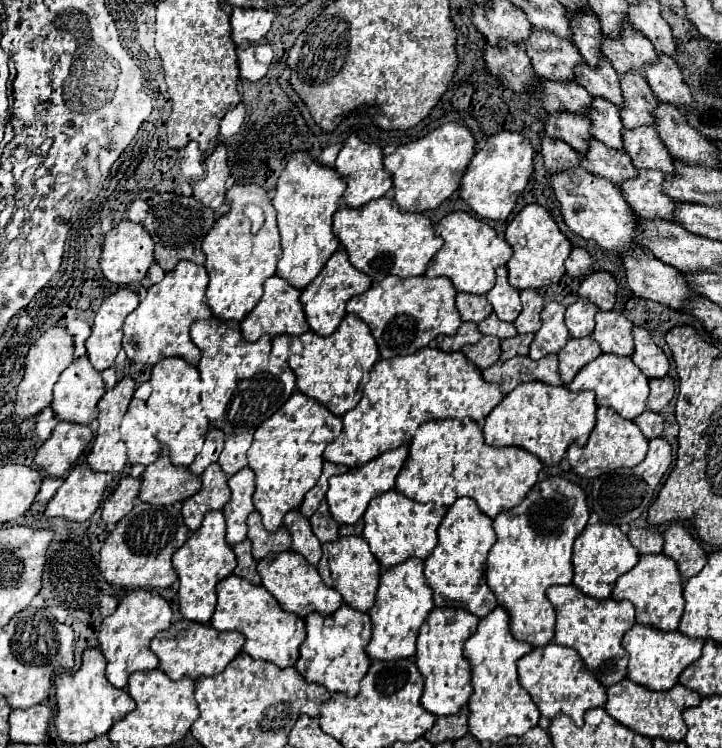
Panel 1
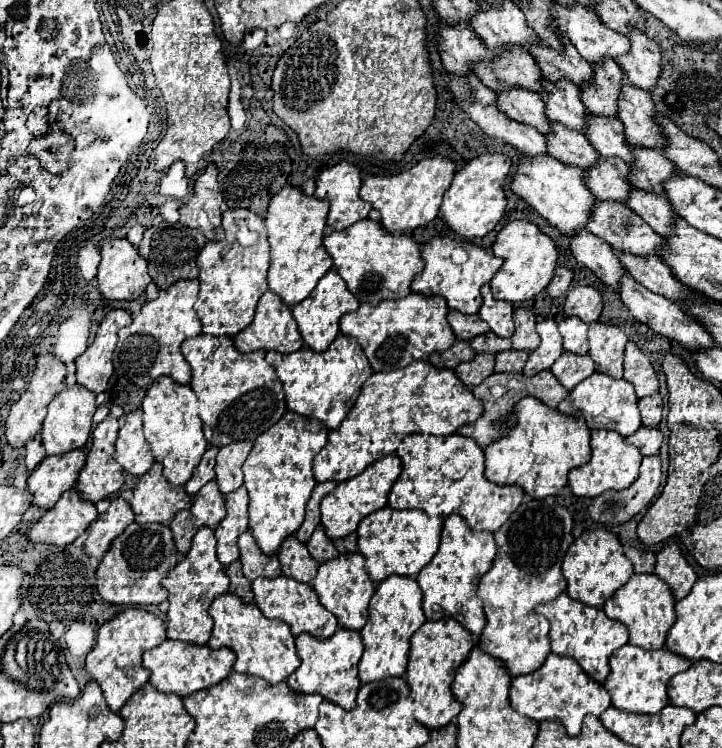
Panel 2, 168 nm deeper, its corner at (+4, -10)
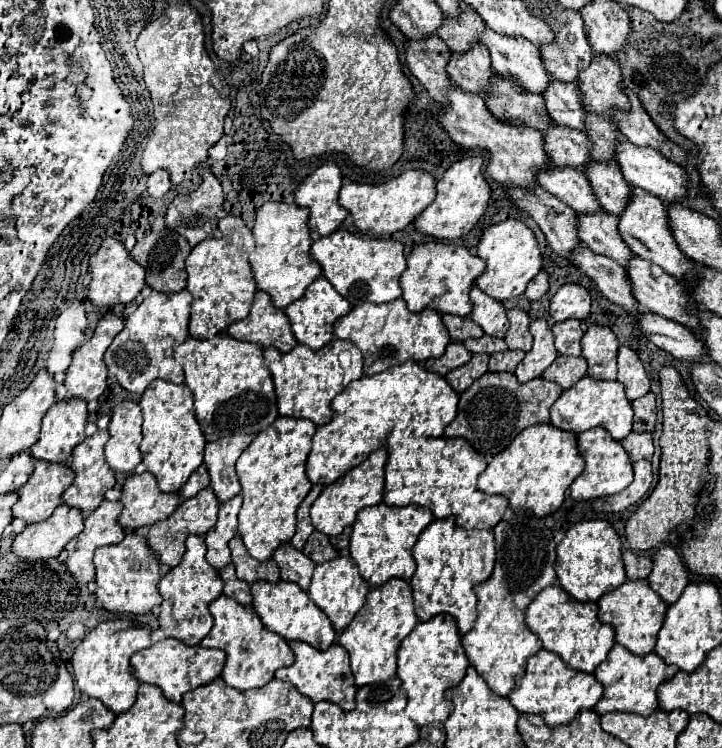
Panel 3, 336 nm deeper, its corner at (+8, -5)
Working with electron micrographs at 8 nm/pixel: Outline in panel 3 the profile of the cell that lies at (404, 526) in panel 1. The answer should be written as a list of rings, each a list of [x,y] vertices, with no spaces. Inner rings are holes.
[[[374,505],[358,511],[358,517],[352,525],[350,537],[350,557],[356,561],[360,575],[372,585],[382,585],[392,577],[410,579],[416,571],[416,561],[412,557],[412,547],[416,545],[420,533],[432,523],[434,515],[430,509],[422,509],[418,505],[408,507],[390,507],[390,505]]]

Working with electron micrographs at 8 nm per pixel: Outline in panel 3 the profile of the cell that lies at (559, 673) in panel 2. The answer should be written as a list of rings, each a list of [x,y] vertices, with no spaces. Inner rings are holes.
[[[540,649],[532,655],[526,663],[526,673],[518,679],[518,685],[510,691],[508,699],[520,713],[538,713],[544,717],[546,725],[568,725],[580,709],[594,709],[596,703],[602,699],[604,687],[592,673],[570,669],[562,657],[548,649]]]

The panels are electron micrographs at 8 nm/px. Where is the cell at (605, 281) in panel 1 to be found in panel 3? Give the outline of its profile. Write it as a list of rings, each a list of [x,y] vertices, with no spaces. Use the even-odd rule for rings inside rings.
[[[568,283],[558,289],[558,293],[552,297],[550,303],[550,315],[554,321],[564,319],[586,319],[590,315],[590,293],[586,287]]]

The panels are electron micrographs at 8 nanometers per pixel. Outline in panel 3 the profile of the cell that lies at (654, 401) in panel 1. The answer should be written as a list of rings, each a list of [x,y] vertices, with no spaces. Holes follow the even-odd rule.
[[[654,393],[634,399],[632,409],[634,409],[634,427],[632,429],[638,433],[652,431],[656,425],[656,397],[654,397]]]

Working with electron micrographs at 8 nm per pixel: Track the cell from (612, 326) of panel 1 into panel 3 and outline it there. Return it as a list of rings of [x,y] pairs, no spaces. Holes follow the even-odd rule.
[[[592,325],[582,337],[582,355],[588,361],[588,377],[616,379],[618,339],[610,327]]]

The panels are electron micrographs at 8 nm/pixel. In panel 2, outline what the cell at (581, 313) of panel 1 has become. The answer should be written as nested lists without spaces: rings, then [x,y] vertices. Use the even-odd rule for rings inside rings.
[[[566,318],[560,322],[560,334],[564,338],[564,350],[574,354],[586,354],[588,352],[588,324],[580,318]]]

